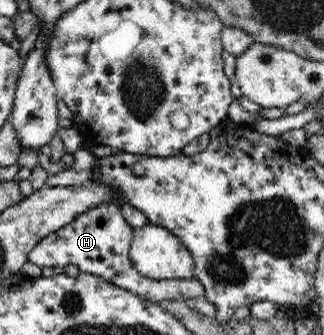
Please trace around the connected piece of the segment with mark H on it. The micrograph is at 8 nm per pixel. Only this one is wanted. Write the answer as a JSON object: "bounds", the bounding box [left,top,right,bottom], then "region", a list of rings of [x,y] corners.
{"bounds":[27,206,205,303],"region":[[[94,206],[79,214],[59,231],[44,236],[37,247],[27,254],[27,260],[41,269],[44,266],[64,267],[74,264],[74,266],[78,266],[79,272],[102,276],[107,281],[112,281],[153,303],[162,300],[183,300],[183,298],[205,296],[205,285],[196,278],[192,278],[192,280],[186,278],[154,280],[140,275],[129,259],[133,234],[134,228],[124,219],[120,206]]]}

